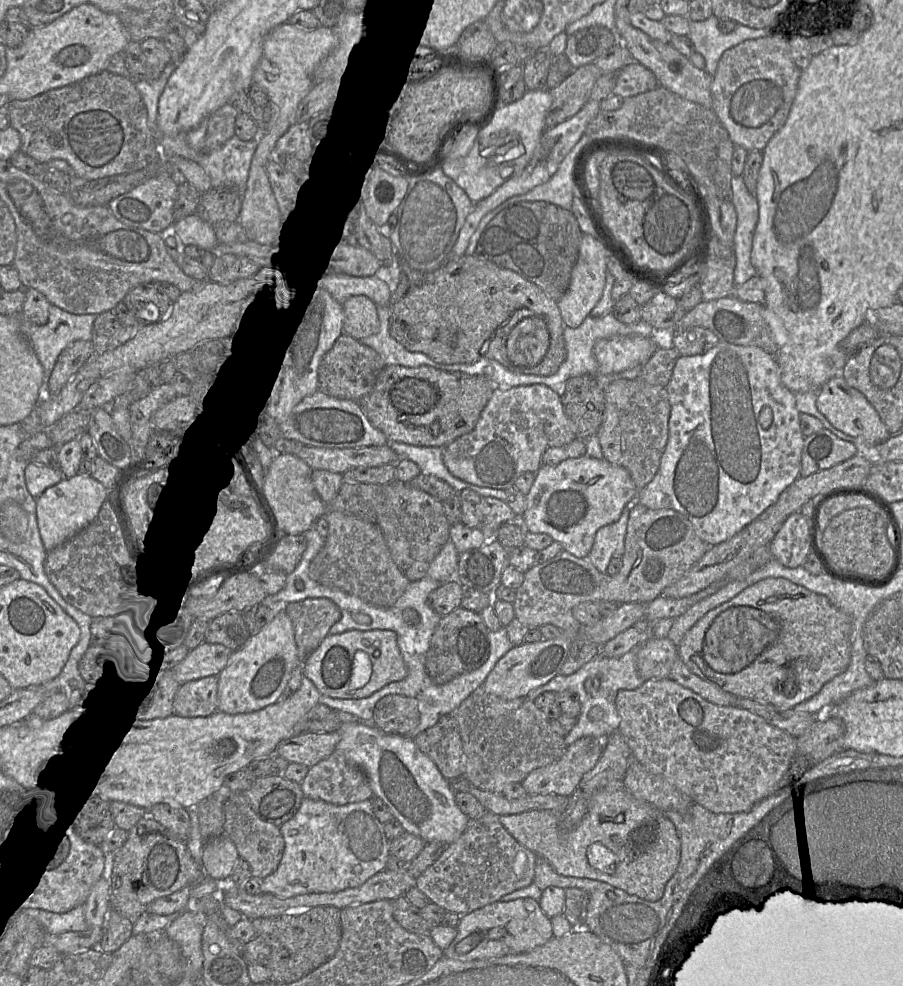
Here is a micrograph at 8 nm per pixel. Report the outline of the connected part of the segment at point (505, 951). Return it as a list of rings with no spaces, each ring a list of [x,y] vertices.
[[[533,898],[496,901],[461,915],[453,942],[444,949],[444,957],[474,961],[528,952],[553,937],[551,920]]]

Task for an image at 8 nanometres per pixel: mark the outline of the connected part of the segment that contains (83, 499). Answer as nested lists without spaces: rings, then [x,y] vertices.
[[[78,473],[71,478],[64,477],[46,489],[36,499],[37,524],[45,550],[55,549],[91,524],[106,499],[107,489],[91,475]]]

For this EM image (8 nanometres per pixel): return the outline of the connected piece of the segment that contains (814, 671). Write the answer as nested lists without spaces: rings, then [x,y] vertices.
[[[767,577],[706,612],[686,632],[678,652],[680,659],[693,674],[737,698],[780,709],[793,709],[847,669],[851,660],[851,629],[850,616],[835,607],[827,597],[784,578]]]

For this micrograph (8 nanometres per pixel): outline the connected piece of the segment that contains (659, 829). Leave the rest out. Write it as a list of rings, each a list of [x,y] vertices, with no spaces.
[[[610,781],[604,788],[596,791],[589,800],[588,809],[583,819],[581,820],[579,825],[569,833],[563,833],[561,831],[559,813],[555,813],[552,811],[531,810],[519,814],[502,815],[499,816],[499,820],[503,827],[507,830],[507,832],[518,843],[523,845],[525,848],[535,852],[537,856],[544,858],[558,874],[561,874],[563,876],[589,878],[606,882],[616,888],[622,889],[629,894],[636,895],[648,901],[656,901],[662,897],[665,885],[675,873],[680,861],[681,841],[673,822],[669,818],[667,818],[667,816],[662,811],[657,809],[653,805],[639,800],[635,798],[632,794],[630,794],[624,788],[623,781]]]

